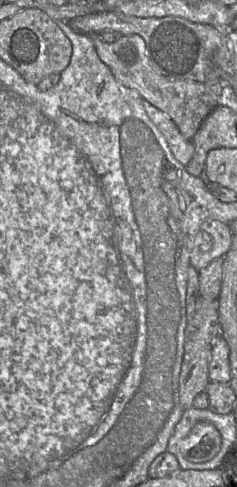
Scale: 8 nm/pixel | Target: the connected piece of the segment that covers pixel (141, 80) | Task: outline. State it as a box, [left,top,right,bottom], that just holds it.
[91,35,219,140]

